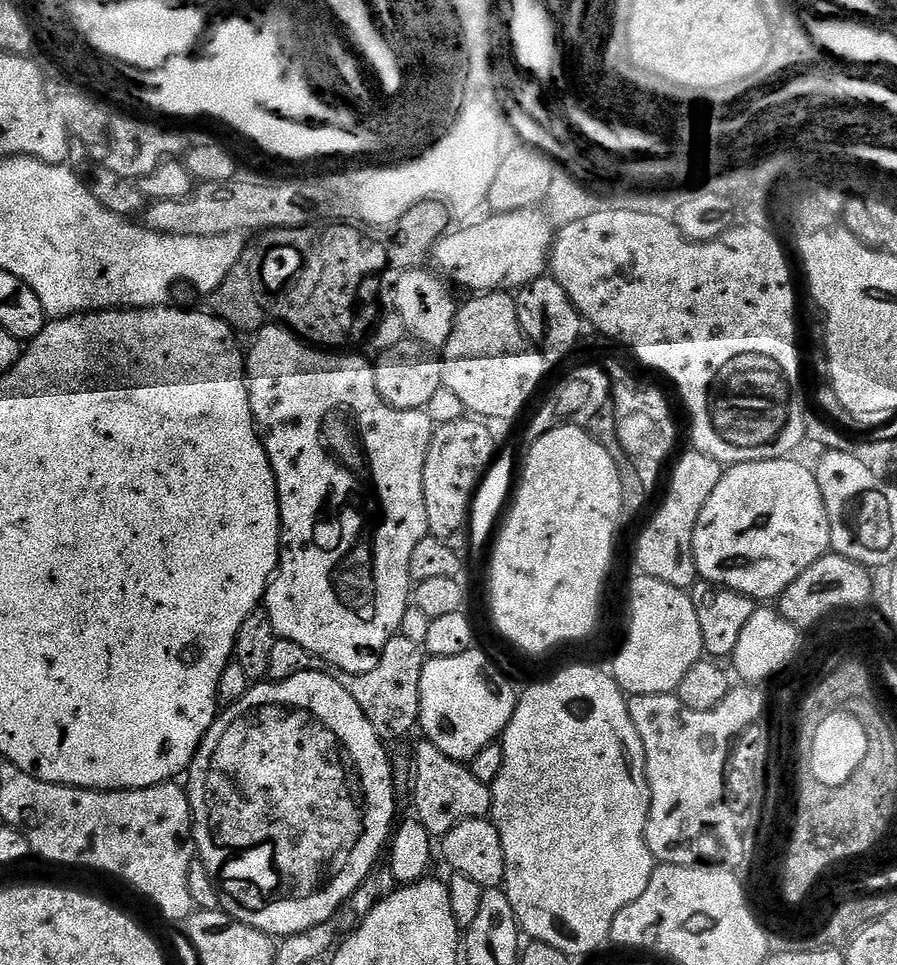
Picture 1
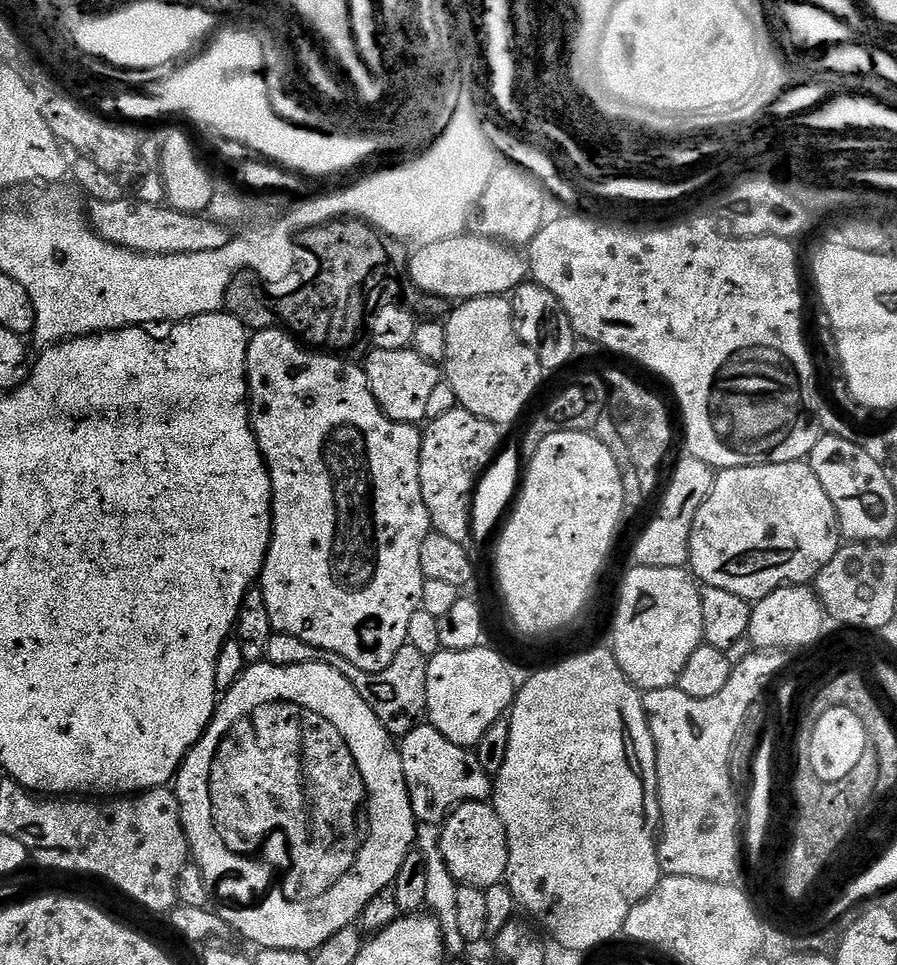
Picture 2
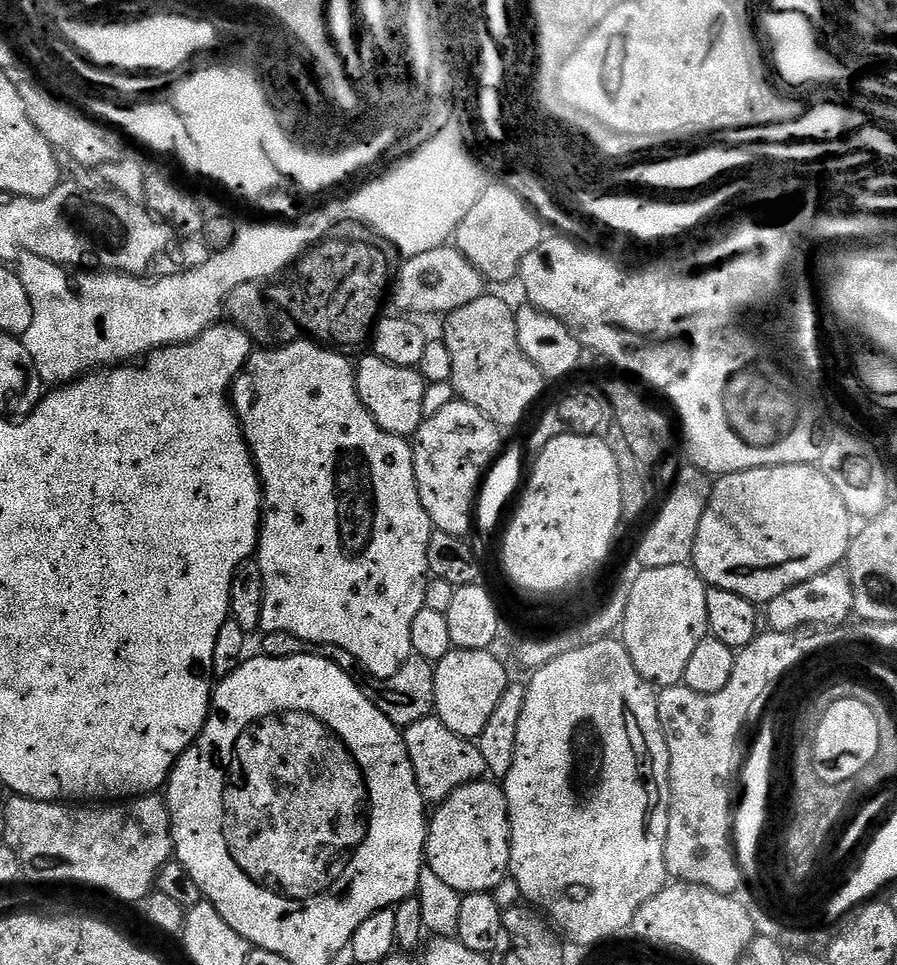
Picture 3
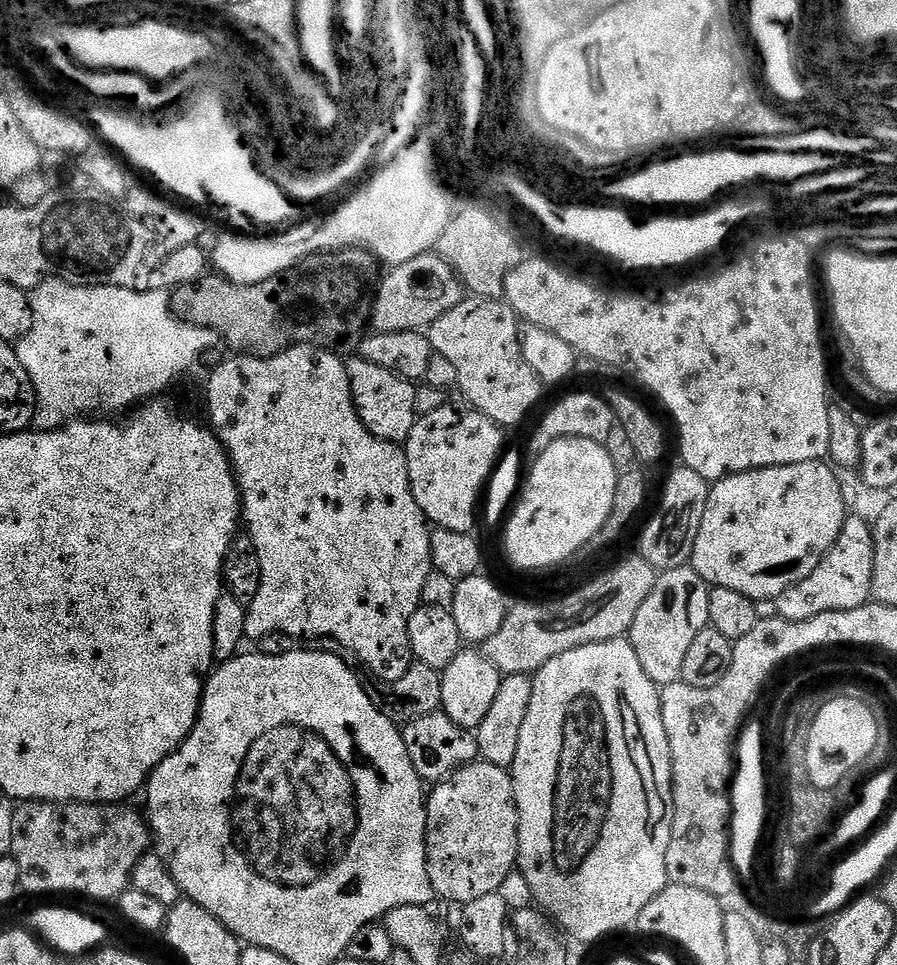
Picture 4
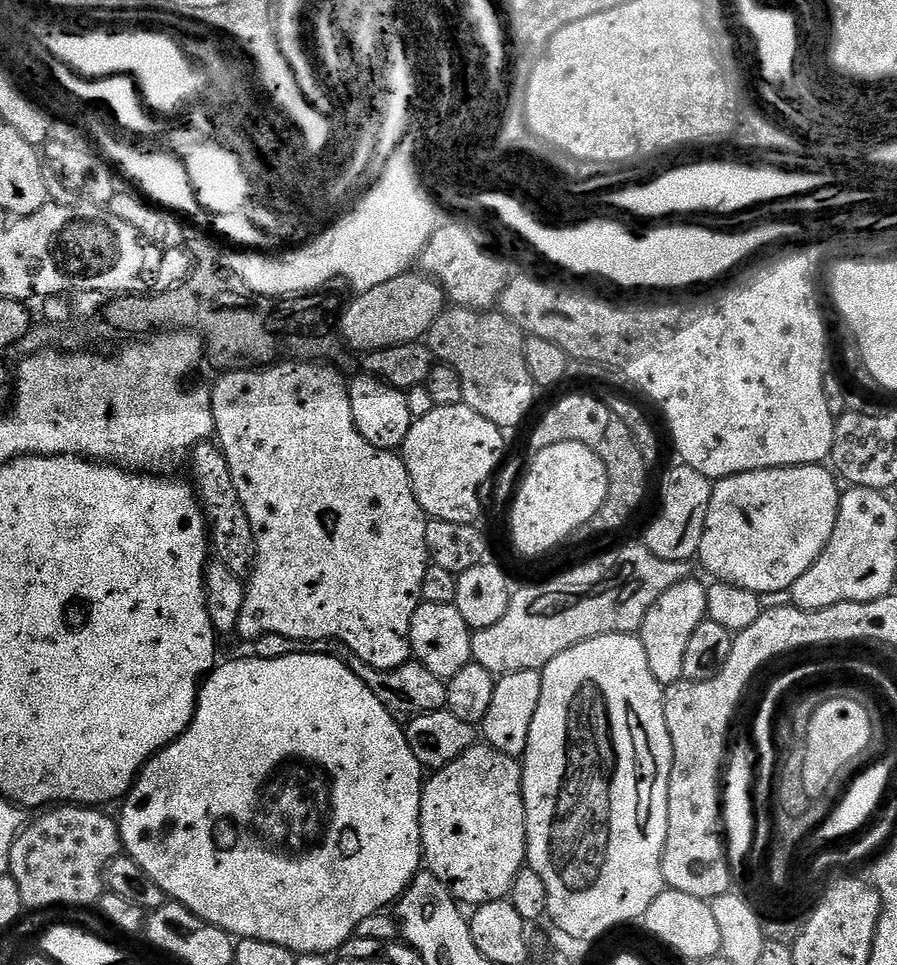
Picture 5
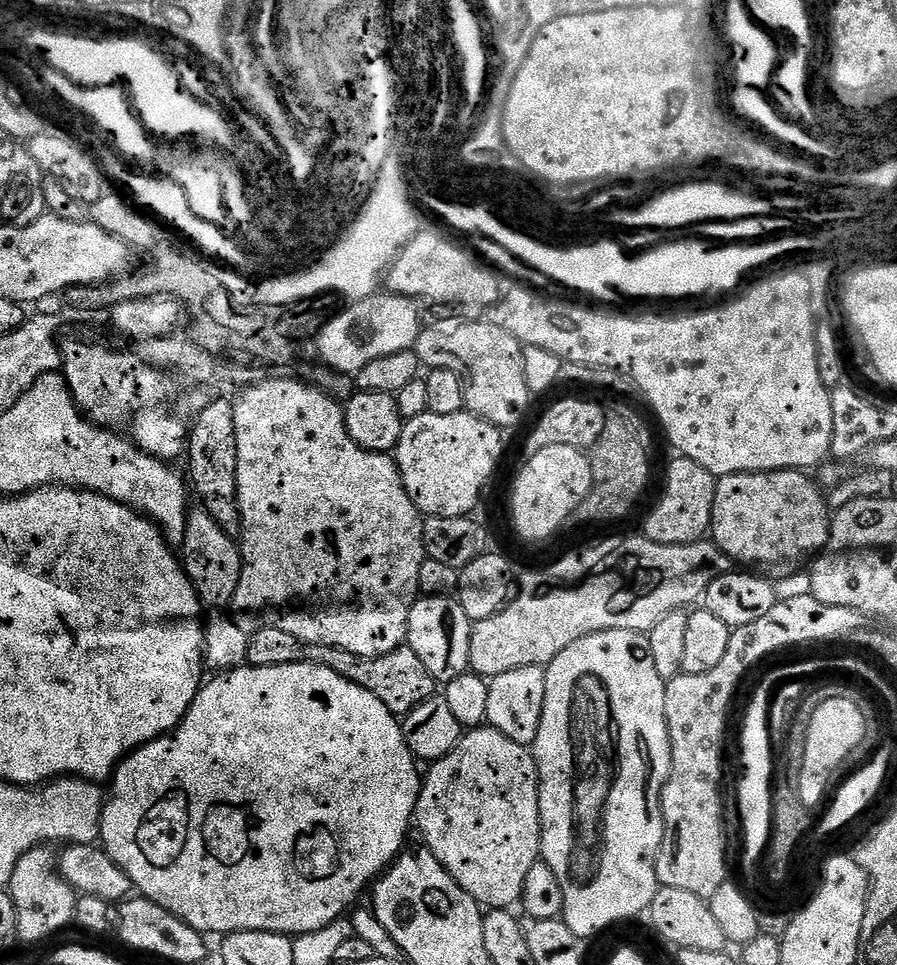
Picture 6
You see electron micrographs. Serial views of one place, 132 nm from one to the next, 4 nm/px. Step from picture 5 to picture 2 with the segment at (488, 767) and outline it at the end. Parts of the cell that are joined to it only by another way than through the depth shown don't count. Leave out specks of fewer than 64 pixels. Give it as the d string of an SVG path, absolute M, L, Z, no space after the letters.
M491 803L464 804L453 810L441 829L442 858L458 885L466 888L493 888L508 874L506 826Z

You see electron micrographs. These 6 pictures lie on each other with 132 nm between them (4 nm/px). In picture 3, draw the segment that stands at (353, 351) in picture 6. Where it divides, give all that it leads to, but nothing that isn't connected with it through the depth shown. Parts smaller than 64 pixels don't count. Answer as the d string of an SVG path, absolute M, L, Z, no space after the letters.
M445 246L430 250L426 254L408 257L408 261L402 266L394 281L394 290L395 287L396 304L400 307L397 309L401 313L416 314L412 312L421 312L424 316L432 316L435 312L441 312L441 314L453 312L462 306L466 306L472 300L476 300L479 296L485 295L486 281L480 275L480 271L461 252L456 251L455 247Z

